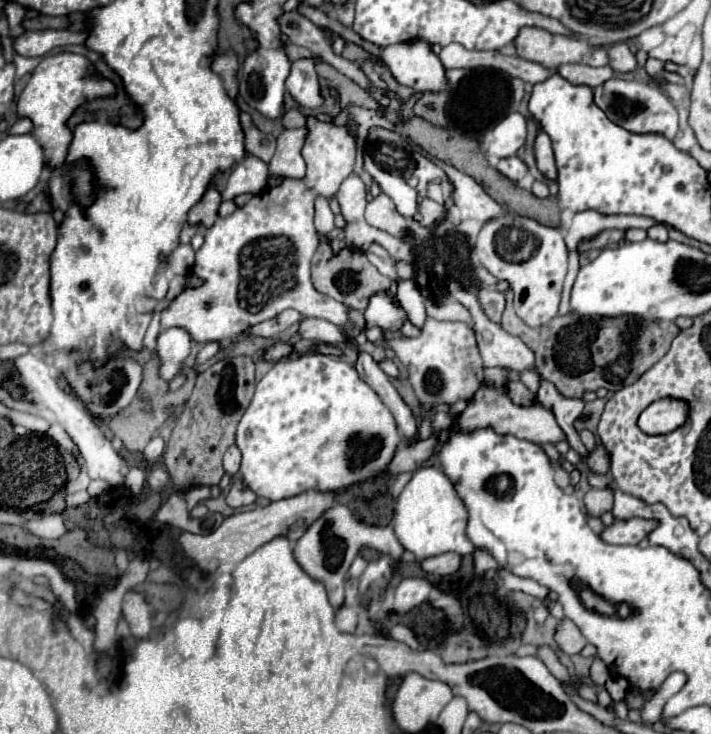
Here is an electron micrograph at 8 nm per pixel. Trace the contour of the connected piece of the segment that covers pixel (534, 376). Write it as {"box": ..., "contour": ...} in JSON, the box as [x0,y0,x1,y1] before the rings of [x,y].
{"box":[520,371,540,393],"contour":[[[522,371],[520,373],[520,381],[532,391],[532,393],[536,393],[538,391],[538,385],[540,385],[540,377],[538,377],[538,373],[536,371]]]}

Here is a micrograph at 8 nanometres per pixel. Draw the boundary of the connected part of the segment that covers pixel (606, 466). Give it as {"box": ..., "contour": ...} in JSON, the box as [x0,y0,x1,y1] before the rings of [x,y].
{"box":[588,445,610,473],"contour":[[[598,445],[598,447],[590,453],[590,457],[588,457],[588,467],[590,467],[592,471],[596,471],[596,473],[608,473],[608,471],[610,471],[610,457],[608,457],[608,451],[606,451],[602,445]]]}

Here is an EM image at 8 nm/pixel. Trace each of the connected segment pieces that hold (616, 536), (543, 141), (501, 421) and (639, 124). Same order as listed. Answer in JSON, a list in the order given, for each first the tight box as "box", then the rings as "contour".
[{"box":[600,517,658,545],"contour":[[[642,517],[614,519],[612,525],[604,527],[604,531],[600,533],[600,539],[612,545],[638,545],[656,527],[658,527],[658,521],[654,519],[642,519]]]},{"box":[534,131,556,179],"contour":[[[540,131],[536,141],[534,141],[534,155],[536,155],[536,165],[538,169],[550,177],[556,179],[556,165],[554,165],[554,153],[552,153],[552,145],[550,145],[550,137]]]},{"box":[458,385,566,445],"contour":[[[482,385],[474,393],[474,397],[468,401],[468,407],[460,413],[458,427],[464,431],[474,431],[480,427],[492,427],[496,433],[502,433],[502,435],[510,433],[510,435],[516,435],[518,439],[526,439],[526,441],[532,441],[538,445],[546,445],[546,443],[556,445],[556,443],[566,439],[564,431],[558,427],[554,413],[550,409],[542,407],[540,403],[534,403],[530,407],[520,407],[520,405],[512,403],[504,391],[490,387],[490,385]]]},{"box":[594,77,678,139],"contour":[[[614,77],[594,87],[594,105],[598,105],[612,123],[636,135],[660,133],[668,139],[674,139],[674,135],[678,133],[678,111],[672,105],[672,101],[662,93],[662,89],[654,85]]]}]

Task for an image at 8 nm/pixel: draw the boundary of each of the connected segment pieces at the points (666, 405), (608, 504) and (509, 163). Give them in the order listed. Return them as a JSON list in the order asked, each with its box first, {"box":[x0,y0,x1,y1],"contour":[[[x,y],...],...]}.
[{"box":[638,399,690,435],"contour":[[[658,399],[650,403],[638,417],[638,427],[646,435],[670,433],[690,417],[690,405],[682,399]]]},{"box":[584,487,614,517],"contour":[[[606,487],[606,489],[590,489],[584,497],[584,505],[588,515],[600,517],[604,511],[610,511],[614,503],[614,489]]]},{"box":[496,155,528,181],"contour":[[[518,155],[502,159],[502,161],[498,163],[498,167],[496,167],[496,169],[498,169],[498,171],[502,171],[502,175],[506,175],[506,177],[508,177],[508,179],[512,179],[512,181],[520,181],[520,179],[528,173],[526,163],[524,163]]]}]

